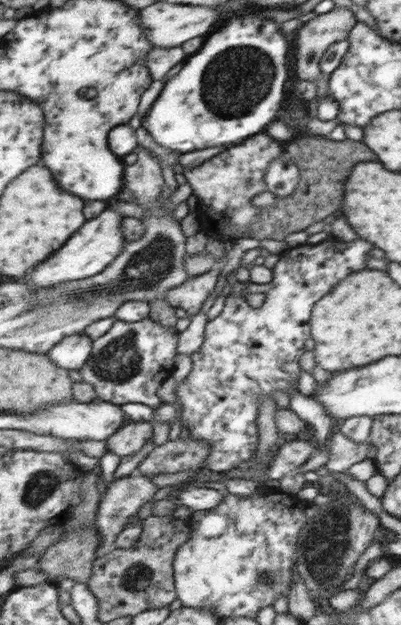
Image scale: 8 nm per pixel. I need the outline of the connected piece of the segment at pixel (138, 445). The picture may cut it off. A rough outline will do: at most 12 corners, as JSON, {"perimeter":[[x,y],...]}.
{"perimeter":[[127,422],[107,441],[119,457],[144,450],[154,423]]}

